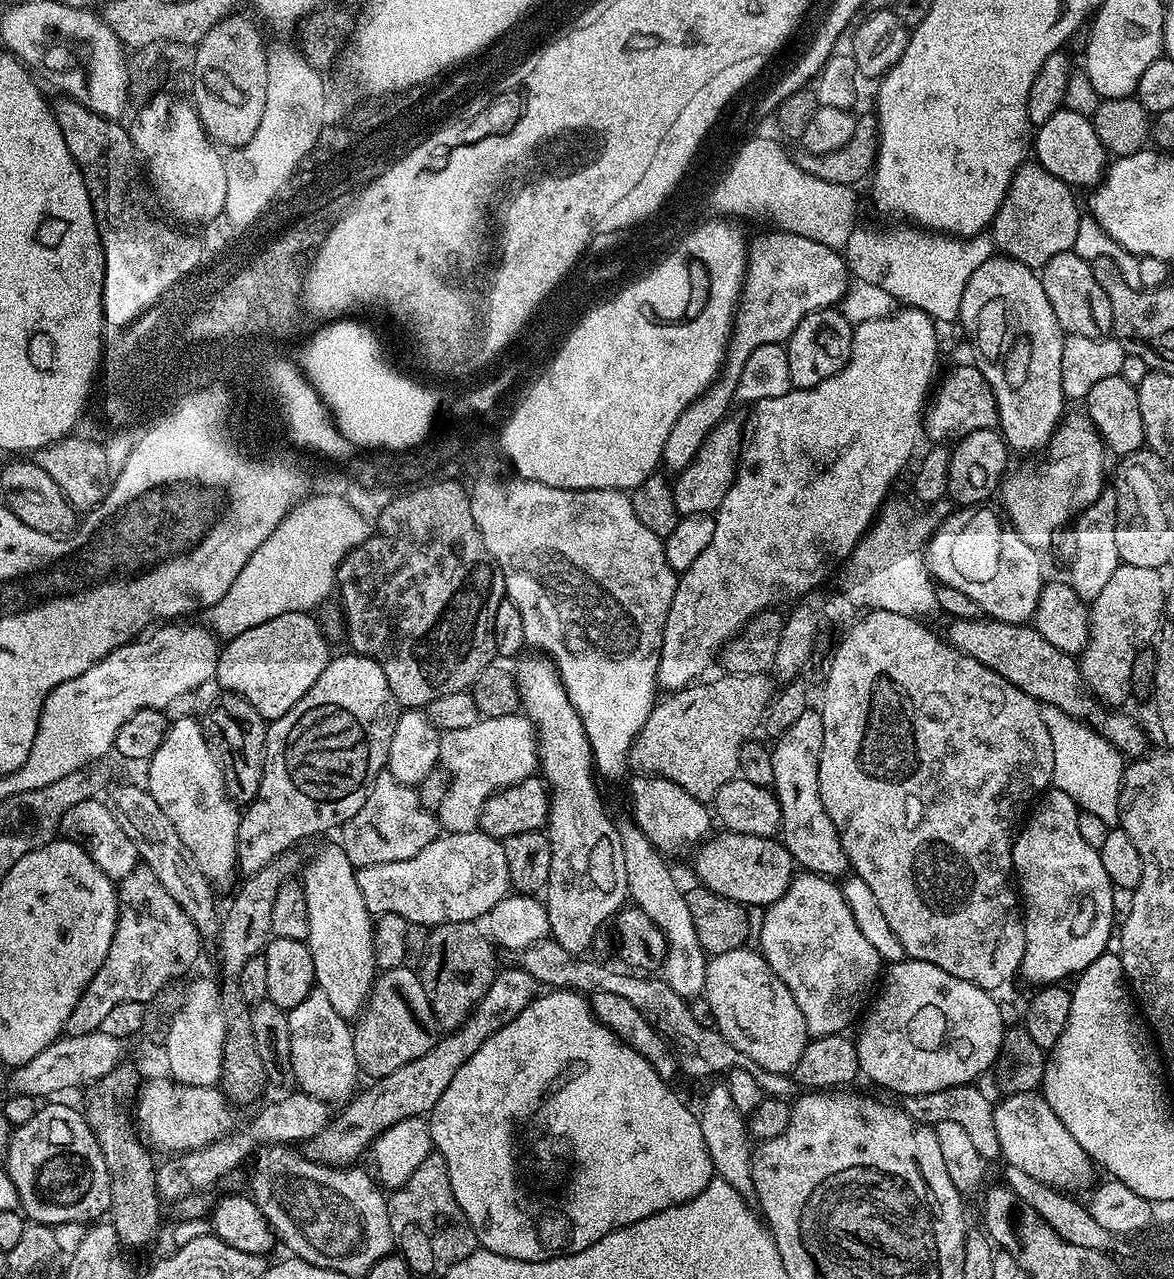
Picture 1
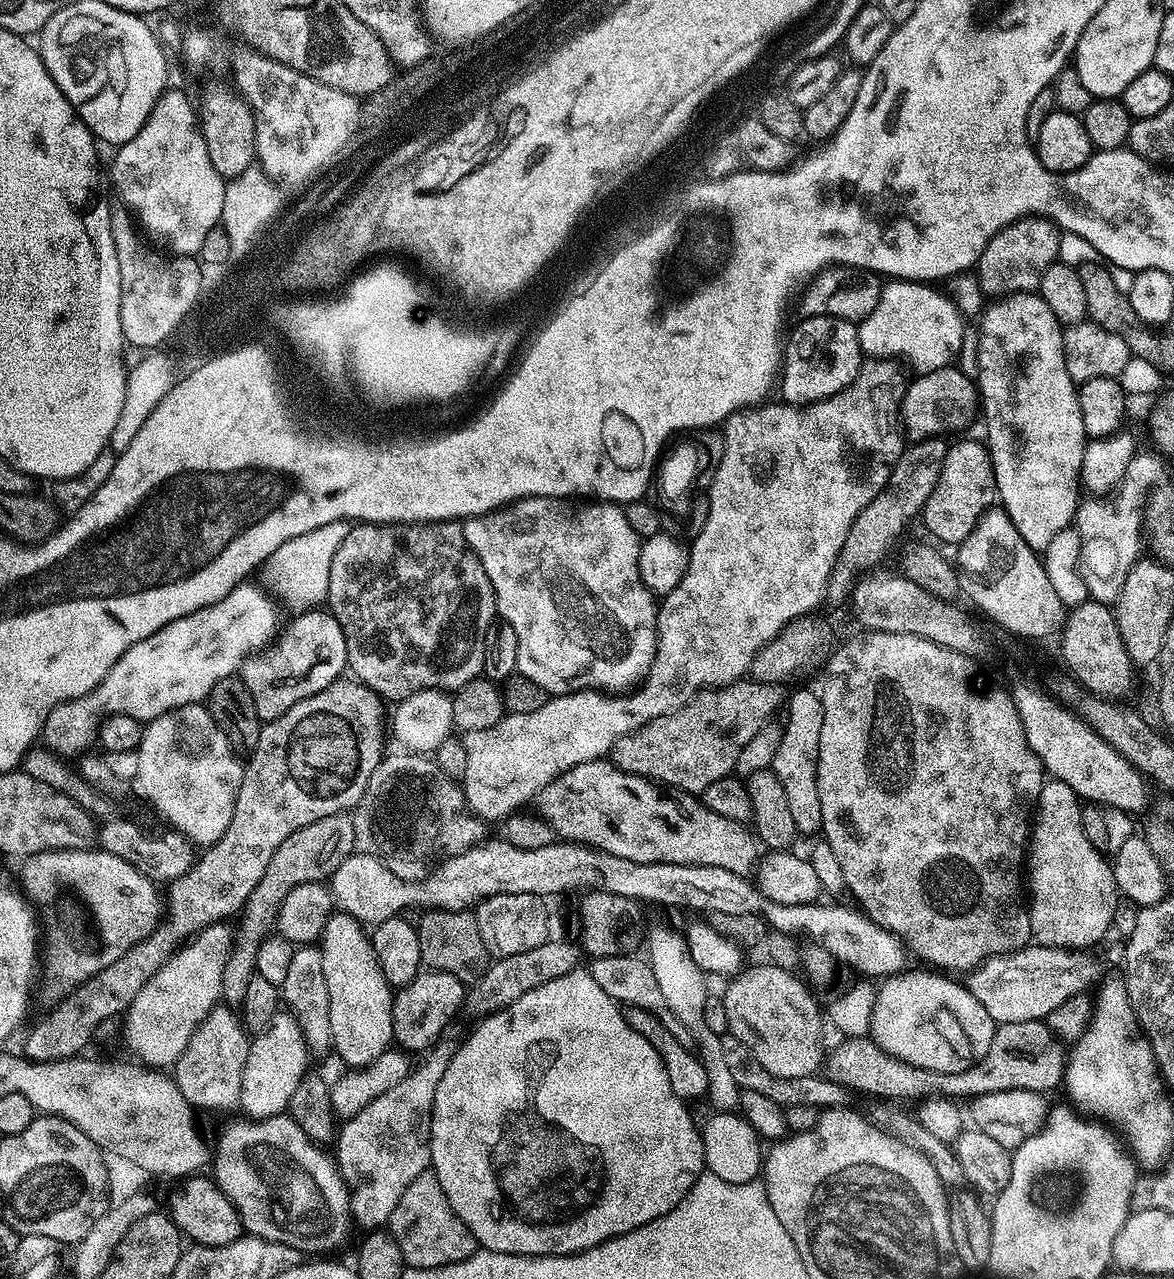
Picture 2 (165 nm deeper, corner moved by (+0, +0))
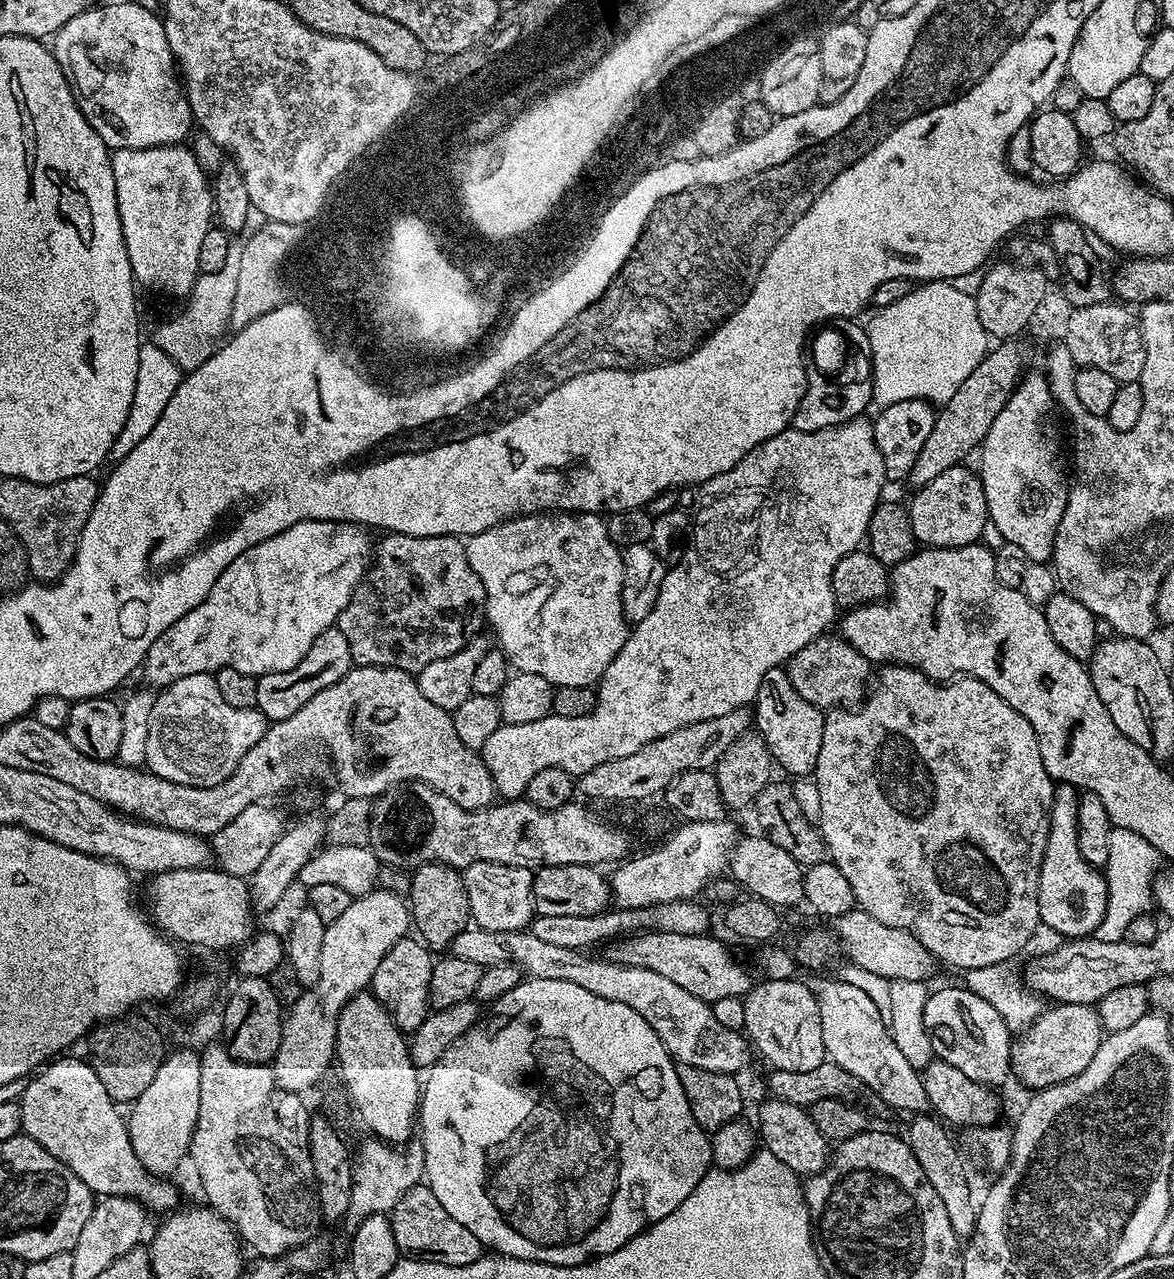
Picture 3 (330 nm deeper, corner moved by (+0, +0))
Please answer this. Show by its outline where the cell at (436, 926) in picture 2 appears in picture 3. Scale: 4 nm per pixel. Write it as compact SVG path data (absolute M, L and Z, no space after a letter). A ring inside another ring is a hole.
M423 864L411 873L411 880L410 920L414 925L415 935L433 953L440 954L451 949L454 938L458 938L460 931L470 924L461 869L452 868L449 864Z

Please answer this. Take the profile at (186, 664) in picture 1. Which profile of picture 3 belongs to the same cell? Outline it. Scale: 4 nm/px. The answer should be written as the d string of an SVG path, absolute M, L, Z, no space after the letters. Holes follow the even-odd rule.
M299 520L294 526L282 530L282 534L274 534L274 538L266 538L266 542L258 542L250 550L238 554L238 558L234 558L234 562L230 562L230 566L226 566L226 570L222 570L218 582L214 582L208 597L198 606L194 606L194 610L190 610L190 614L178 618L178 622L174 622L174 626L170 626L170 630L163 632L154 642L154 646L150 646L148 658L142 665L142 673L144 672L145 678L153 684L151 687L156 690L163 690L178 678L186 678L190 674L202 674L203 672L214 674L220 668L242 670L242 674L250 674L257 678L271 672L294 670L294 666L298 666L298 662L302 662L302 658L306 658L306 650L310 650L310 646L314 646L314 638L318 638L318 634L322 634L322 630L335 625L337 618L342 614L342 610L346 610L354 590L364 579L374 555L374 540L371 540L368 535L370 535L370 532L367 527L351 522Z

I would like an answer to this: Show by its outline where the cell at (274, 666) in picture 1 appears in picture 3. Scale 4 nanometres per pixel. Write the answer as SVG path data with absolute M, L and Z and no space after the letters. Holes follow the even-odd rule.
M335 626L322 630L322 634L314 638L314 646L306 650L306 658L302 658L302 662L298 662L294 670L271 672L257 679L256 707L268 722L290 718L290 714L302 710L302 706L306 706L306 702L310 702L310 698L314 698L318 690L326 690L326 686L334 686L334 682L342 679L353 667L350 642L346 642L346 634L342 634L342 630Z

